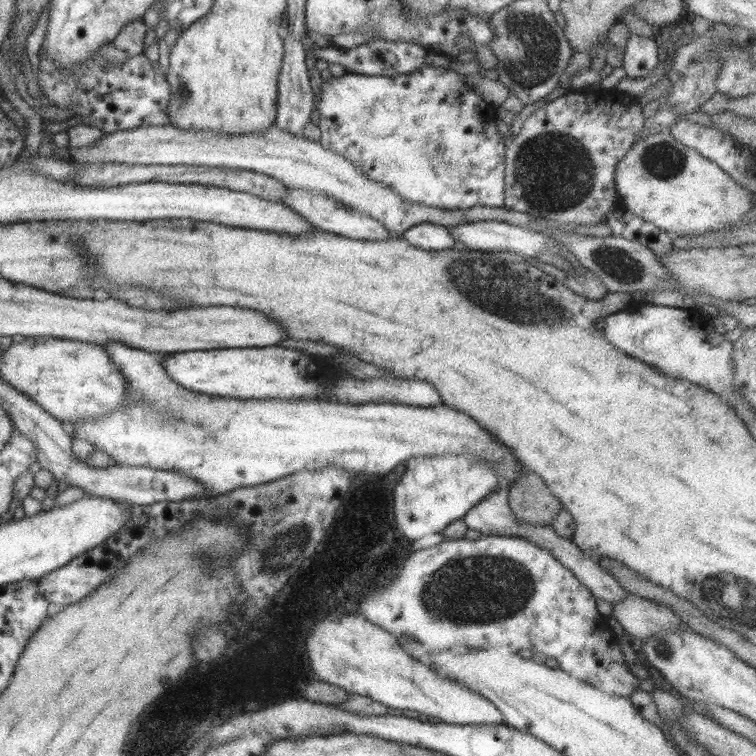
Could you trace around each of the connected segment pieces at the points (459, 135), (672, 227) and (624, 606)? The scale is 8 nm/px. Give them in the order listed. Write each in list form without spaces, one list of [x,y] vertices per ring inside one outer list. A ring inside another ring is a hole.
[[[425,65],[419,70],[415,69],[413,72],[407,72],[407,74],[398,74],[393,78],[344,72],[339,78],[333,77],[332,80],[329,80],[329,83],[322,82],[321,87],[319,87],[319,96],[315,99],[315,108],[319,112],[320,145],[324,149],[343,155],[353,165],[359,167],[365,177],[393,189],[403,200],[445,210],[461,210],[473,206],[489,206],[491,208],[504,206],[504,156],[507,141],[495,129],[496,107],[485,102],[485,100],[481,100],[479,94],[475,94],[473,86],[466,84],[461,79],[461,74],[451,68]]]
[[[657,132],[651,136],[645,136],[639,142],[634,142],[617,162],[613,182],[618,197],[621,198],[626,210],[629,210],[633,216],[642,218],[663,232],[668,232],[676,237],[679,237],[679,234],[703,235],[703,232],[709,232],[709,230],[719,231],[729,224],[743,220],[753,204],[750,192],[738,186],[715,162],[711,162],[697,151],[683,146],[669,132]]]
[[[631,593],[617,604],[613,604],[611,614],[623,631],[643,640],[661,632],[675,632],[685,625],[671,609]]]

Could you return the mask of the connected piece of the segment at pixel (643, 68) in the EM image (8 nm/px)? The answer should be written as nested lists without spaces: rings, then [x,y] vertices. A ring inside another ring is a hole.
[[[629,33],[621,66],[627,78],[645,78],[653,72],[661,56],[655,40]]]

